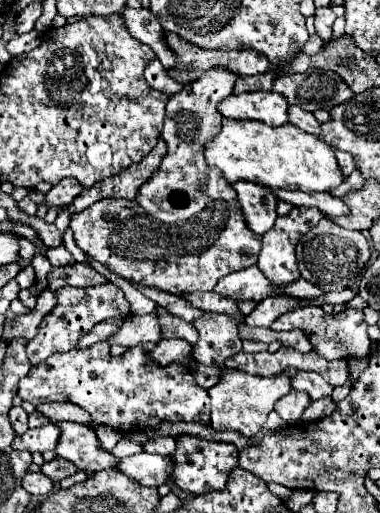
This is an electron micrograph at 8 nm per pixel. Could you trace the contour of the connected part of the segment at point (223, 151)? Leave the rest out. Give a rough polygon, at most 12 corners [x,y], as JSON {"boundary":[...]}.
{"boundary":[[222,118],[204,144],[228,184],[328,192],[334,148],[292,124]]}

